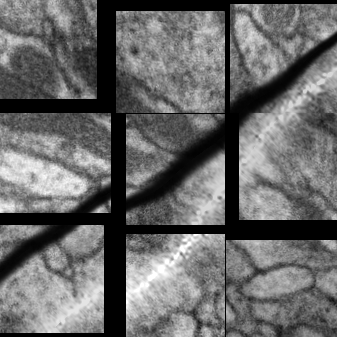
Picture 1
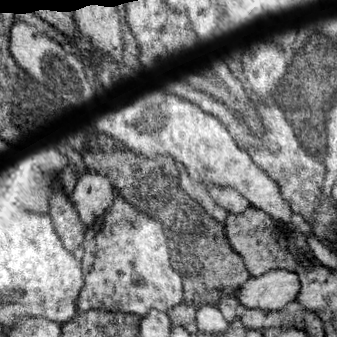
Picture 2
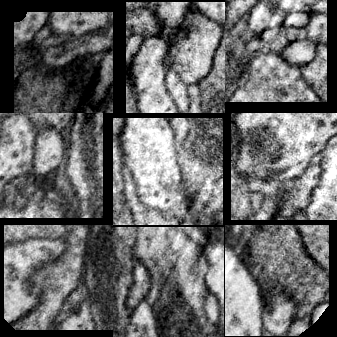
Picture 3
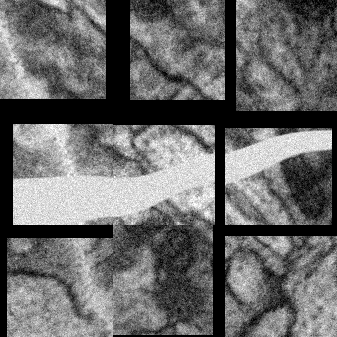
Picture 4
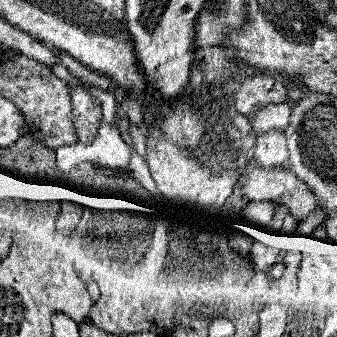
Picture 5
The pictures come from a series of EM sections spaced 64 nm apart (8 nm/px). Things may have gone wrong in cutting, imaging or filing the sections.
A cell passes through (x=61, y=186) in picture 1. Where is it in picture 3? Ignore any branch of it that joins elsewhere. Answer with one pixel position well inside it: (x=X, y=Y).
(x=237, y=307)

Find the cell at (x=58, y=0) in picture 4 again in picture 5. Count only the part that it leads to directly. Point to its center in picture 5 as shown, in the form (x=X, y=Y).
(x=8, y=36)

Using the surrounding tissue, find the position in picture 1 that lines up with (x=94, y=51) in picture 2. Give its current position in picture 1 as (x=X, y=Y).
(x=56, y=33)

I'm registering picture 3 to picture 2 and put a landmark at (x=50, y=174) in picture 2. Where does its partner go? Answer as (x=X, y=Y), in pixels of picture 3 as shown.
(x=263, y=230)

